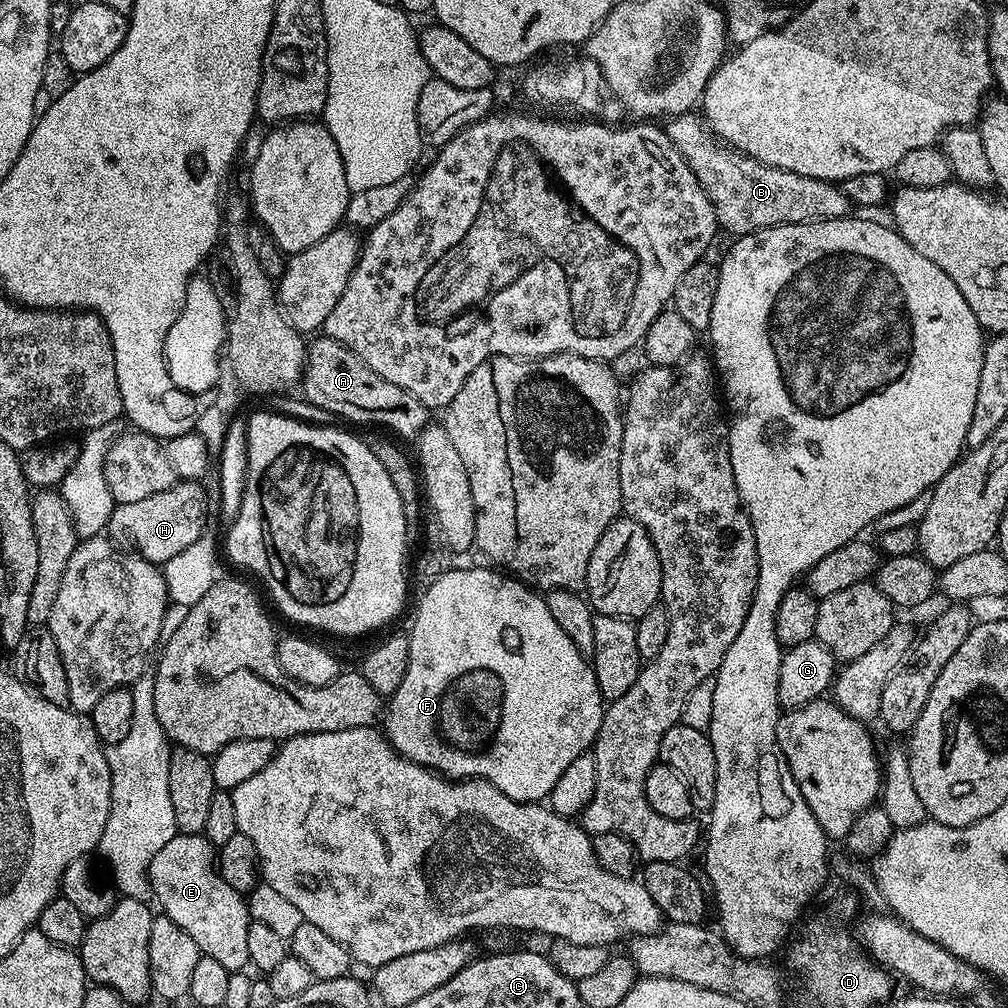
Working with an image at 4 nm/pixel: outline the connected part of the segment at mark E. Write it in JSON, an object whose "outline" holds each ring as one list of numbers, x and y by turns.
{"outline":[[177,834,170,838,170,842,166,842,158,854,154,854,148,867,148,878,152,881,155,903,160,903,159,911,182,926,190,938,194,938,201,954,215,958,220,965,226,966,229,974,243,972,249,967,246,947,246,930,250,923,248,905,241,893,226,886,218,867,217,849,203,834]]}

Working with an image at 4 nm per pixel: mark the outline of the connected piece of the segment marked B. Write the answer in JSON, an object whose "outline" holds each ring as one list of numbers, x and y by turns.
{"outline":[[695,111,684,112,681,116,671,117,663,125,664,133,674,142,678,154,690,166,694,178,706,190,706,198,714,206,717,225,728,232,733,232,733,237,739,238,755,232,758,228,773,228,783,224,807,224,810,220,843,220,853,211,853,204,848,201,846,194,840,188,839,183,831,180,819,180,802,174,794,174,790,170,771,168,754,158,750,158,745,152,739,152,736,148,724,143,708,126,703,115]]}

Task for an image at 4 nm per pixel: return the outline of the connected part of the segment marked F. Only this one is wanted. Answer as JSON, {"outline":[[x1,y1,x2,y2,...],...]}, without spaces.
{"outline":[[456,566,427,585,429,588,425,590,424,597,416,608,416,621,412,624,412,632,407,633,406,674,402,682,398,682,398,690,394,690,394,694,387,697,386,711,382,716,382,731,399,756,421,764,424,768,430,768,449,780,485,780,502,790,502,794,517,800,519,804,544,802,554,790,554,782,562,778,566,766,570,766,574,758,585,755,595,745,596,735,602,726,606,701,596,685,596,675,589,657,580,652,578,646,574,646,574,642,566,638,562,626,554,622,554,614,550,614,547,599,539,591,533,590,511,575,488,568]]}

